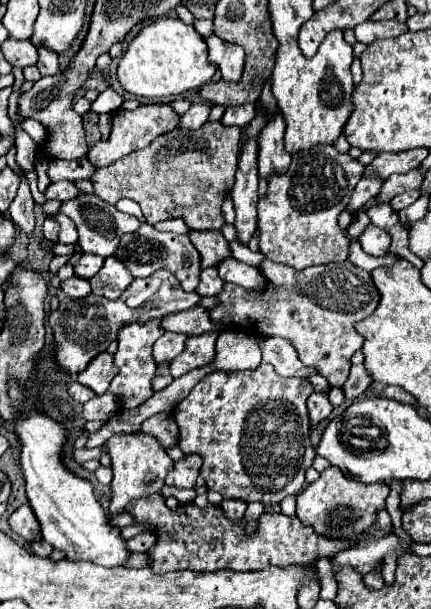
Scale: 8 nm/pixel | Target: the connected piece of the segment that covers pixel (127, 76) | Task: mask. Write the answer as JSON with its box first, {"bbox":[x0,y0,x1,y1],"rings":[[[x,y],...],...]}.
{"bbox":[118,18,218,98],"rings":[[[158,18],[154,24],[146,26],[130,42],[118,64],[118,78],[126,92],[142,98],[180,96],[188,90],[204,86],[216,72],[218,66],[208,60],[208,46],[204,36],[200,36],[194,26],[186,26],[178,18]]]}

